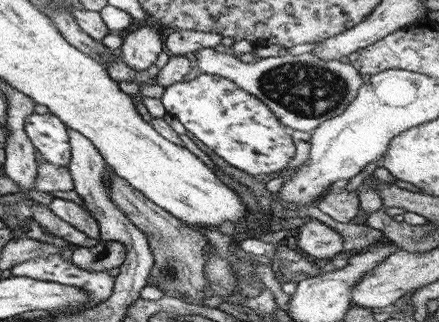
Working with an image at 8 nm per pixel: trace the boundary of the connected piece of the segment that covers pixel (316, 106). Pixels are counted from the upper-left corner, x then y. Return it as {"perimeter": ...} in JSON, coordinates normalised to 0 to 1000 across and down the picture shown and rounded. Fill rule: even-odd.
{"perimeter":[[[469,146],[442,158],[460,230],[515,239],[542,261],[551,280],[597,311],[633,373],[651,394],[706,410],[733,379],[774,357],[802,314],[829,258],[822,230],[797,196],[770,183],[733,189],[715,165],[642,171],[590,180],[574,196],[551,193],[528,165],[499,165]]]}

